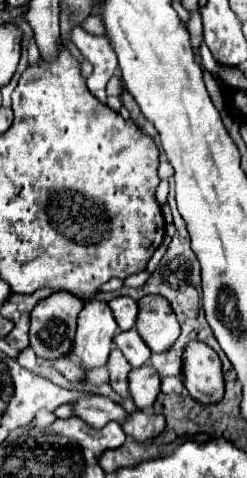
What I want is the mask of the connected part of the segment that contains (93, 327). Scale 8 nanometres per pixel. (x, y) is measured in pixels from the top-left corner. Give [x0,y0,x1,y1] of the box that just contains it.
[73,300,119,370]

